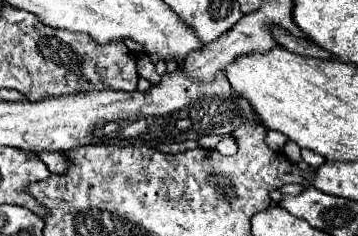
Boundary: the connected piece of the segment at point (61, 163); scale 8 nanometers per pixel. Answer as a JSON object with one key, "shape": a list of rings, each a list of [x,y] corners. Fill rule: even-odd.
{"shape":[[[43,151],[43,153],[35,153],[35,155],[49,167],[49,171],[65,171],[67,169],[67,159],[61,153]]]}

